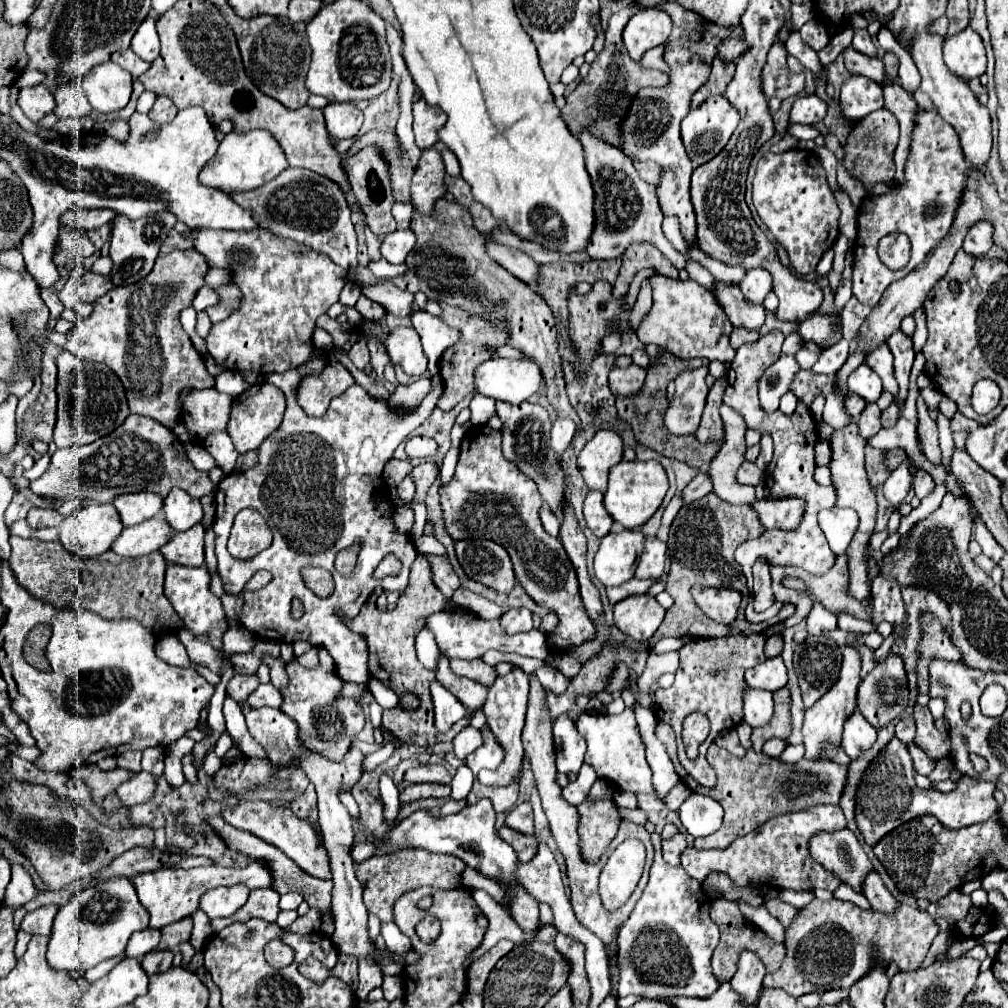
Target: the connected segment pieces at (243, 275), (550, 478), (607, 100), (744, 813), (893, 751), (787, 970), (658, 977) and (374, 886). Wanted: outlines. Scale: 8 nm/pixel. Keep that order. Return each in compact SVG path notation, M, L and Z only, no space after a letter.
M200 227L190 229L184 235L186 239L192 239L194 249L208 259L210 269L226 269L230 273L230 281L242 291L240 307L234 309L224 321L212 325L206 337L208 353L216 359L216 363L220 363L228 371L256 371L262 377L266 377L270 373L296 369L312 359L314 355L312 333L316 329L316 319L338 301L340 291L348 281L348 273L340 265L332 263L322 253L316 253L290 239L282 239L266 229L216 231Z
M496 401L496 415L502 419L502 451L504 457L520 467L530 479L536 481L538 491L542 499L552 507L554 513L560 511L560 503L566 495L564 491L564 473L560 469L560 463L554 459L554 453L550 449L550 417L548 411L540 405L534 405L530 401L524 401L520 405L512 403L500 403Z
M626 7L610 17L608 31L606 31L606 43L600 55L596 55L594 63L590 65L590 73L580 81L580 85L566 97L568 103L562 109L562 117L570 131L574 135L580 133L582 127L588 127L594 135L602 137L604 141L618 145L618 125L622 121L622 115L628 111L628 105L632 97L638 93L640 87L662 87L668 77L662 71L654 69L642 69L638 63L630 59L630 55L624 51L622 45L622 29L628 23L628 19L638 11L638 7Z
M714 743L710 745L710 765L716 771L718 781L712 789L700 789L700 793L708 793L724 807L724 823L716 833L696 839L696 849L726 849L736 837L754 831L772 817L804 811L814 805L838 805L848 781L846 765L806 759L786 765L764 753L754 753L754 749L748 749L746 755L738 759Z
M894 737L890 745L872 761L868 771L864 773L862 785L856 795L858 799L856 823L868 845L876 845L886 833L890 833L898 825L924 815L934 815L948 829L962 829L974 823L988 821L998 811L994 789L996 787L992 783L976 781L970 777L958 779L956 789L950 793L940 793L934 789L928 789L928 791L918 789L914 785L914 767L912 767L908 749L904 747L902 741Z
M814 899L810 905L800 909L800 915L786 931L786 959L778 971L766 973L764 987L780 987L792 997L800 997L804 993L824 993L828 989L850 989L856 983L856 979L866 975L866 971L870 969L872 945L876 945L880 955L886 957L886 963L894 961L902 971L912 971L922 965L938 933L940 933L938 923L926 911L912 909L908 905L900 905L900 911L896 915L884 915L878 911L864 911L854 903L840 899L834 899L830 903Z
M652 833L650 839L656 849L650 881L618 933L618 995L650 999L710 997L720 985L710 967L712 953L720 941L718 927L708 915L710 897L682 867L670 867L662 859L662 839L658 833Z
M404 849L384 855L374 855L358 865L358 881L364 885L364 905L372 915L376 915L382 923L394 921L392 905L404 891L412 891L416 887L432 887L442 891L452 891L452 887L462 887L462 873L466 865L452 855L432 855L420 849Z

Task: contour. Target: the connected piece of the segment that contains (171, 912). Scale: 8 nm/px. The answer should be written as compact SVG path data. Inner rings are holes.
M258 859L258 861L250 863L246 869L228 869L228 867L220 867L220 865L196 867L196 869L162 867L158 871L140 873L134 877L134 887L138 891L138 899L150 913L150 927L154 927L154 929L162 929L168 923L174 923L182 917L192 915L198 909L198 899L204 891L218 887L218 885L234 885L234 883L244 883L250 889L272 887L272 871L268 871L268 865L260 863L260 859Z

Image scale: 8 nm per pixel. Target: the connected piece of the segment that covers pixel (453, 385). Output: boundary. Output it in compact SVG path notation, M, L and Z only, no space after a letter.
M440 303L440 307L444 309L442 321L448 323L450 327L458 327L462 333L462 339L458 341L458 345L446 349L440 357L440 363L438 363L440 375L444 379L444 393L438 399L438 403L442 405L442 409L452 409L468 393L474 393L474 367L480 365L482 361L490 359L488 349L496 349L496 347L504 345L508 341L508 335L506 335L506 327L498 327L498 323L488 323L484 319L472 319L466 311L456 309L456 307L448 307L442 303Z

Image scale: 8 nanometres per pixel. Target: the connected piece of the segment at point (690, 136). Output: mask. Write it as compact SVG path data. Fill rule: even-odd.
M708 97L698 109L692 109L684 121L682 121L682 141L684 141L684 147L686 147L686 153L688 157L692 159L692 163L698 167L698 165L704 165L708 163L714 155L718 155L724 145L728 143L728 139L732 137L736 125L738 125L738 111L728 103L726 97Z

